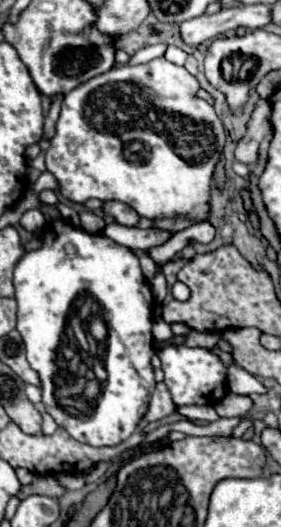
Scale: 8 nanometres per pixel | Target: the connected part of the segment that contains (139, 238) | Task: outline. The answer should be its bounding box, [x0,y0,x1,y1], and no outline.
[102,224,172,250]

